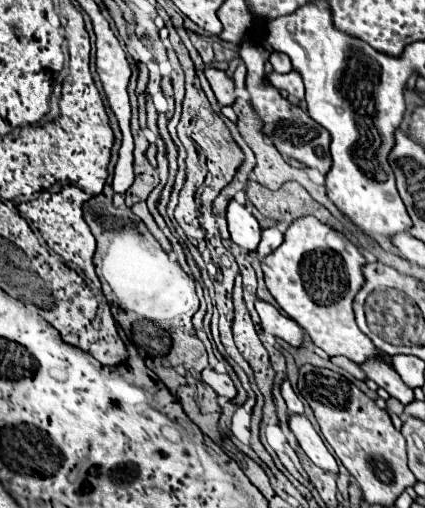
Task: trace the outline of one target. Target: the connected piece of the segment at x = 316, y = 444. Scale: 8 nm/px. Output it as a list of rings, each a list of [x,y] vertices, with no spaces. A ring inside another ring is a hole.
[[[291,416],[289,418],[289,428],[293,430],[293,434],[299,440],[299,446],[305,450],[305,454],[309,456],[309,460],[315,466],[319,466],[319,468],[323,468],[331,474],[339,472],[333,454],[327,450],[323,438],[315,432],[315,428],[311,426],[311,422],[305,416]]]

